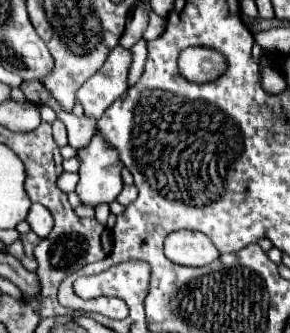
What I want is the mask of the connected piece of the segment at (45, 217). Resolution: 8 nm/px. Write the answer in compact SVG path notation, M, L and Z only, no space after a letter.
M33 203L31 205L31 211L29 211L29 215L27 215L27 221L29 221L29 225L31 225L31 229L39 235L39 237L47 237L49 233L51 233L51 229L53 229L53 217L51 217L51 213L49 213L49 209L45 211L41 205L37 205L37 203Z

